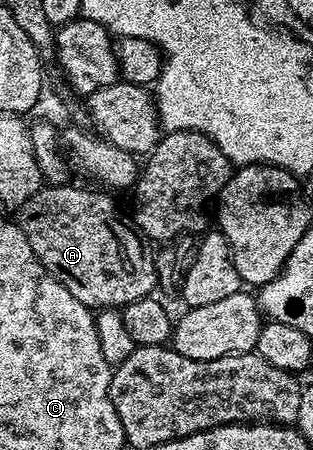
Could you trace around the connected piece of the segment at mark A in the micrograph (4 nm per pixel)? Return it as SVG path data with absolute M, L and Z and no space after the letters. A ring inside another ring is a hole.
M51 183L38 189L24 205L18 206L17 224L23 230L25 239L29 239L29 247L33 247L33 255L54 275L59 282L81 299L92 311L114 310L150 297L156 292L155 258L143 246L144 238L139 229L130 220L123 218L121 210L115 206L110 192L95 189L78 189L72 183Z

